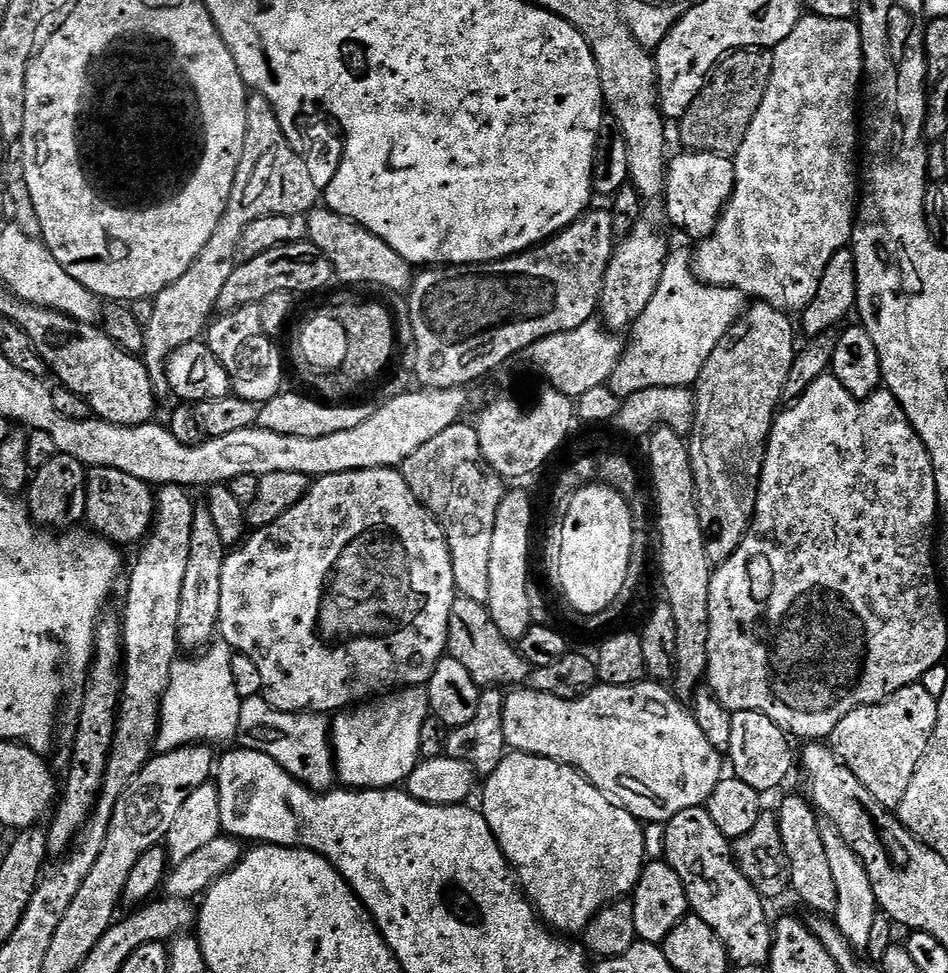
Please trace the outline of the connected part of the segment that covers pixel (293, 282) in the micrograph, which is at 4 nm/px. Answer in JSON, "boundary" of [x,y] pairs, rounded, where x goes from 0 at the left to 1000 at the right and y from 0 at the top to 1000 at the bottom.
{"boundary":[[[325,247],[289,253],[289,257],[281,257],[281,261],[272,261],[272,265],[249,272],[243,286],[238,286],[238,294],[234,294],[230,317],[233,322],[246,321],[255,312],[273,312],[285,302],[294,300],[338,300],[351,288],[348,269],[338,260],[335,253]]]}

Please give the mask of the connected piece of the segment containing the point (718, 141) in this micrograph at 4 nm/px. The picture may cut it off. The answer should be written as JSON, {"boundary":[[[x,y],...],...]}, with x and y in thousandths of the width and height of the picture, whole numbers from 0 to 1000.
{"boundary":[[[786,51],[771,53],[758,64],[761,66],[755,71],[750,71],[743,90],[732,101],[731,107],[724,113],[722,119],[716,120],[717,144],[726,151],[723,153],[727,157],[772,162],[783,150],[791,125],[795,125],[795,117],[800,117],[800,113],[804,109],[804,101],[808,97],[814,79],[814,59],[806,51]]]}

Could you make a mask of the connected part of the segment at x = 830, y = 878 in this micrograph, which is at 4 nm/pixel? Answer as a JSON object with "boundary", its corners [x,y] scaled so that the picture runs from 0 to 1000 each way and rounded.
{"boundary":[[[831,818],[821,829],[825,865],[829,869],[829,882],[833,886],[835,899],[834,916],[852,933],[861,937],[881,938],[884,931],[884,911],[880,911],[880,897],[871,882],[871,869],[865,860],[865,843],[858,827],[844,818]]]}

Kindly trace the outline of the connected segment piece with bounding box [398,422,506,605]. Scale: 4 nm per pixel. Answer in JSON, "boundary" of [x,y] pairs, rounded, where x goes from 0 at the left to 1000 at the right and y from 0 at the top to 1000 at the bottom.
{"boundary":[[[489,435],[476,436],[466,442],[466,446],[454,450],[449,458],[441,458],[441,462],[437,462],[437,467],[421,478],[420,484],[428,491],[428,499],[437,504],[437,512],[441,512],[441,516],[445,516],[445,520],[449,520],[449,524],[454,524],[468,543],[477,570],[482,609],[514,622],[517,610],[517,557],[521,550],[522,532],[534,507],[534,493],[511,474],[501,439]]]}

